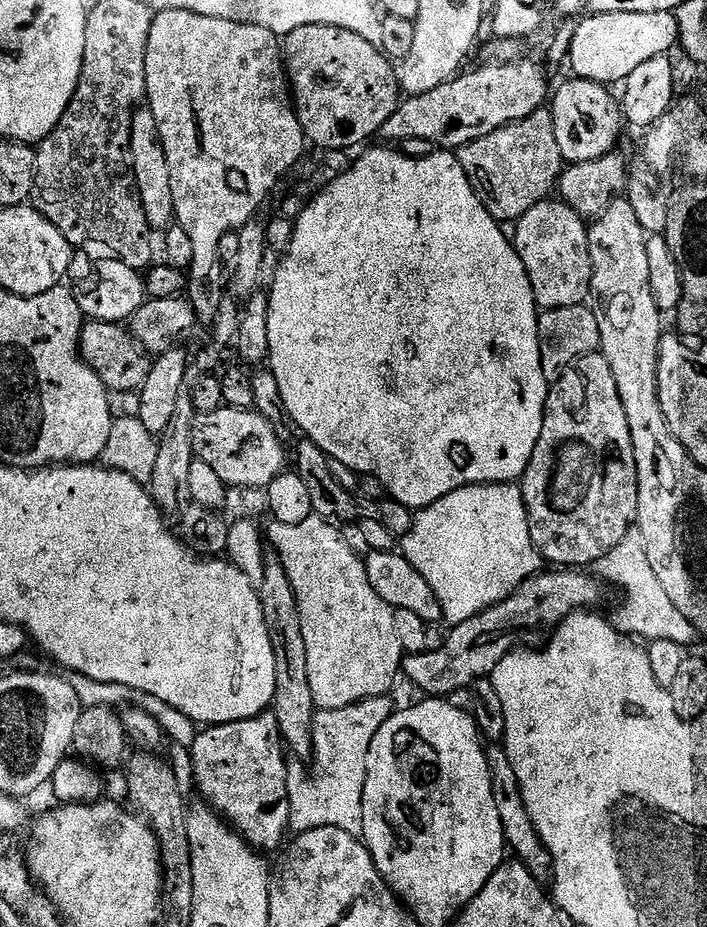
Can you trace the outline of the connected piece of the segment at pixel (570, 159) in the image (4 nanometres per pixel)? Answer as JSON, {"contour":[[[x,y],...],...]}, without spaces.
{"contour":[[[568,78],[557,92],[555,89],[550,100],[554,138],[558,138],[558,150],[568,164],[600,160],[609,155],[615,149],[612,147],[619,142],[622,109],[617,97],[608,92],[611,91],[603,84],[579,78]]]}

